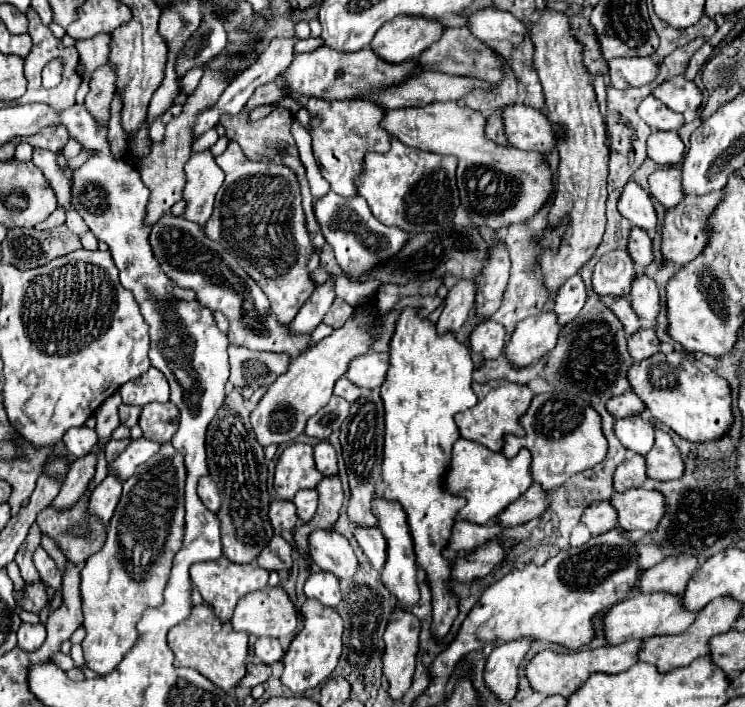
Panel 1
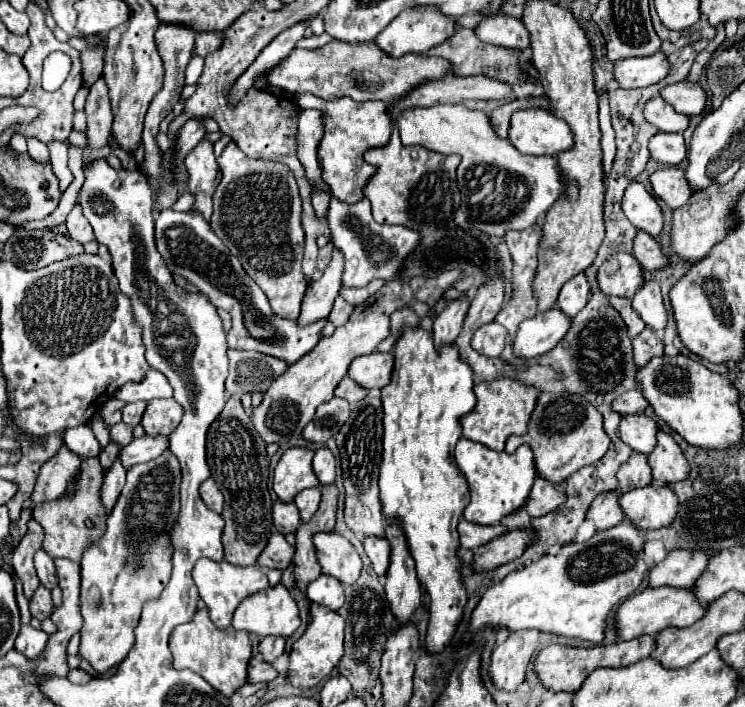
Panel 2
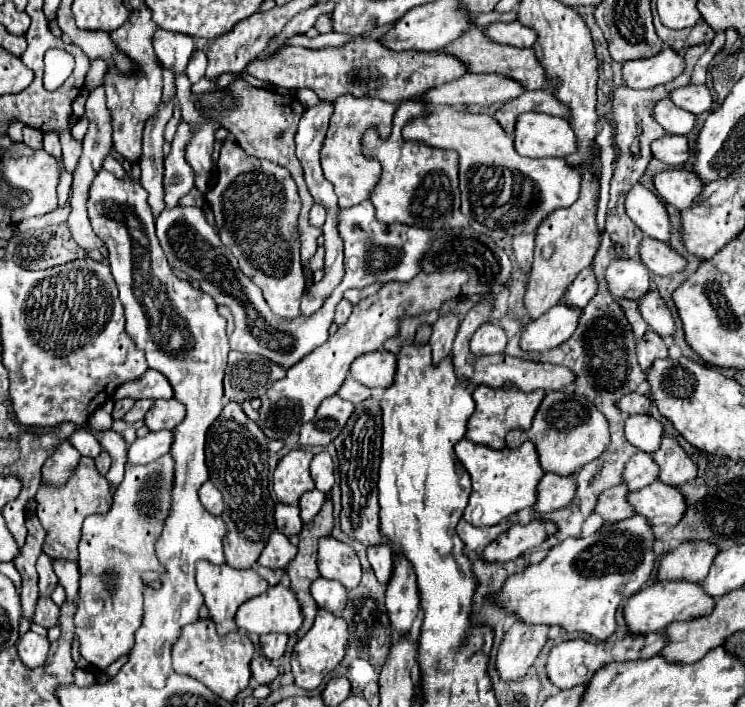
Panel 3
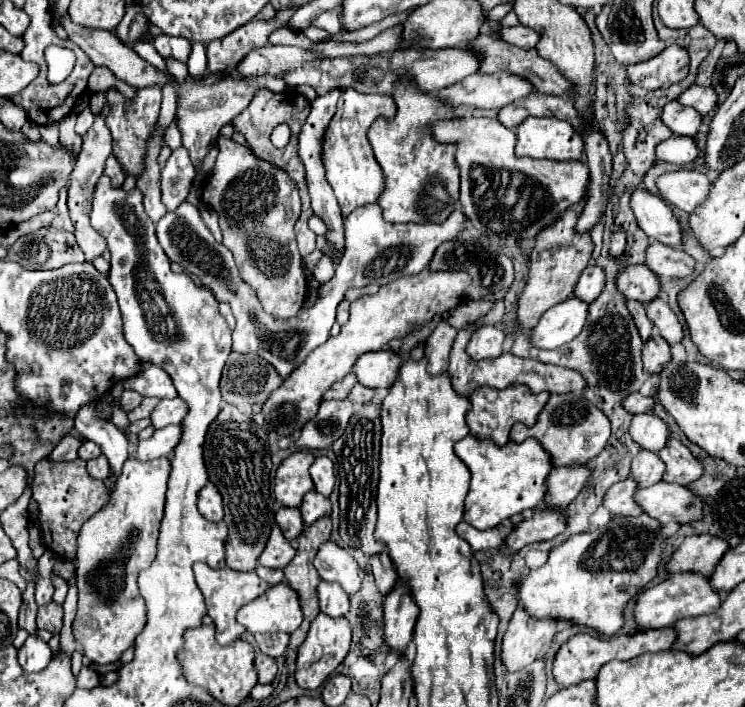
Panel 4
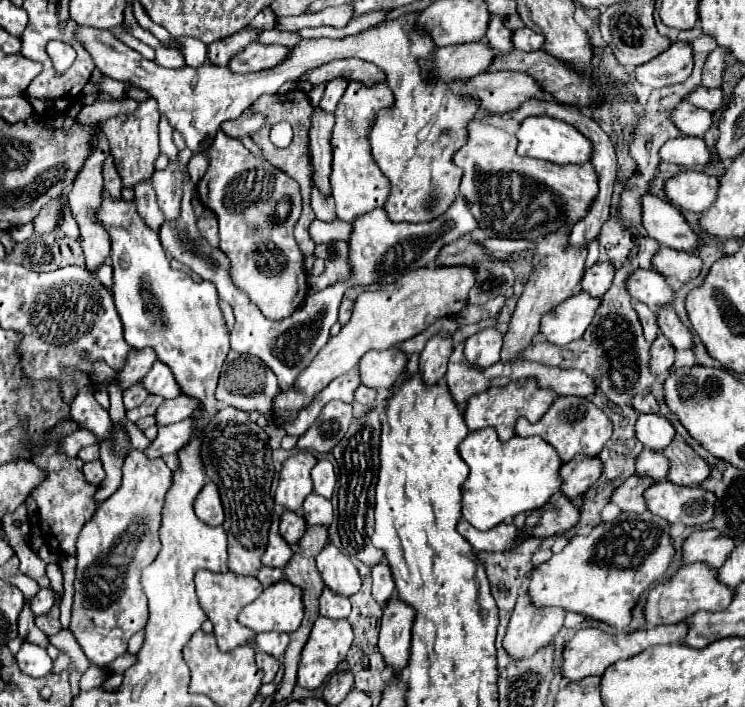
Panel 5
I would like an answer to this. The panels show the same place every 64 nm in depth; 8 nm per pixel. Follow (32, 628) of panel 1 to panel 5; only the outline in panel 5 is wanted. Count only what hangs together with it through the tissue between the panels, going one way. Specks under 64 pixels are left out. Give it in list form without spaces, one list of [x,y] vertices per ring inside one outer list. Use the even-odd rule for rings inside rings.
[[[32,642],[22,644],[20,652],[16,654],[16,660],[18,660],[20,670],[30,676],[42,676],[42,674],[50,672],[50,668],[52,668],[52,660],[50,660],[46,648],[32,644]]]

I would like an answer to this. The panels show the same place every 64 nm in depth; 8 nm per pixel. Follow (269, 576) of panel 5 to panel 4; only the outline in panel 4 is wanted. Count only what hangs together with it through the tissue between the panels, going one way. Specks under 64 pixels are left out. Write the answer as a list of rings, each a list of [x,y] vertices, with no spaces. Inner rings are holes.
[[[258,566],[256,568],[256,574],[268,582],[268,586],[274,586],[274,584],[280,584],[284,580],[284,572],[282,570],[272,570],[272,568],[264,568],[264,566]]]

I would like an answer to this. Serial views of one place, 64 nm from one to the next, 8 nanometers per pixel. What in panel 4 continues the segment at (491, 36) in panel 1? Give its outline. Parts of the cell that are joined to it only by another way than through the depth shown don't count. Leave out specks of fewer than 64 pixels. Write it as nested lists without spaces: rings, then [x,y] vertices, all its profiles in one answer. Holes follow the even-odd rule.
[[[518,24],[518,26],[498,26],[496,34],[498,34],[504,42],[514,44],[514,46],[524,48],[524,50],[534,48],[534,46],[538,44],[538,38],[540,38],[538,32],[522,26],[522,24]]]

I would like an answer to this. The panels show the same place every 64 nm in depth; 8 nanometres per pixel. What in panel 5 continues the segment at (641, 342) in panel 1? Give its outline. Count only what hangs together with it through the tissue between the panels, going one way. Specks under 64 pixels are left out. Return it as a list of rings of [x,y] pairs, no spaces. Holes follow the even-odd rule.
[[[658,338],[650,344],[650,372],[652,374],[666,374],[674,364],[674,348],[670,346],[668,338]]]

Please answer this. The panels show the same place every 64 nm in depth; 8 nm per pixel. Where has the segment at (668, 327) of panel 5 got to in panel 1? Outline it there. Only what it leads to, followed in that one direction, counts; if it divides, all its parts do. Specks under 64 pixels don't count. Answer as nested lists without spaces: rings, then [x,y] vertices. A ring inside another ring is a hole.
[[[636,274],[636,278],[632,280],[632,288],[630,288],[630,304],[634,308],[634,312],[640,318],[650,320],[652,324],[656,322],[656,316],[660,312],[660,294],[658,294],[658,286],[652,278],[648,278],[646,274]]]

